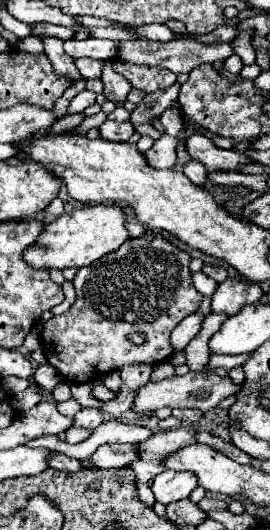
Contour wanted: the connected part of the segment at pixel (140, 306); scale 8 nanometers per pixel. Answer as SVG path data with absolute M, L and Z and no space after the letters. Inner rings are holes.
M147 231L143 237L129 239L117 251L101 257L93 265L81 267L73 283L77 291L77 301L73 303L73 307L65 315L55 315L49 321L39 321L41 349L49 365L55 367L61 379L67 383L97 381L97 377L119 371L125 365L155 365L169 361L173 357L173 347L169 343L171 331L189 313L195 313L203 299L203 295L193 287L191 281L189 255L155 231ZM133 331L143 331L147 335L147 343L137 347L127 341L127 335Z

